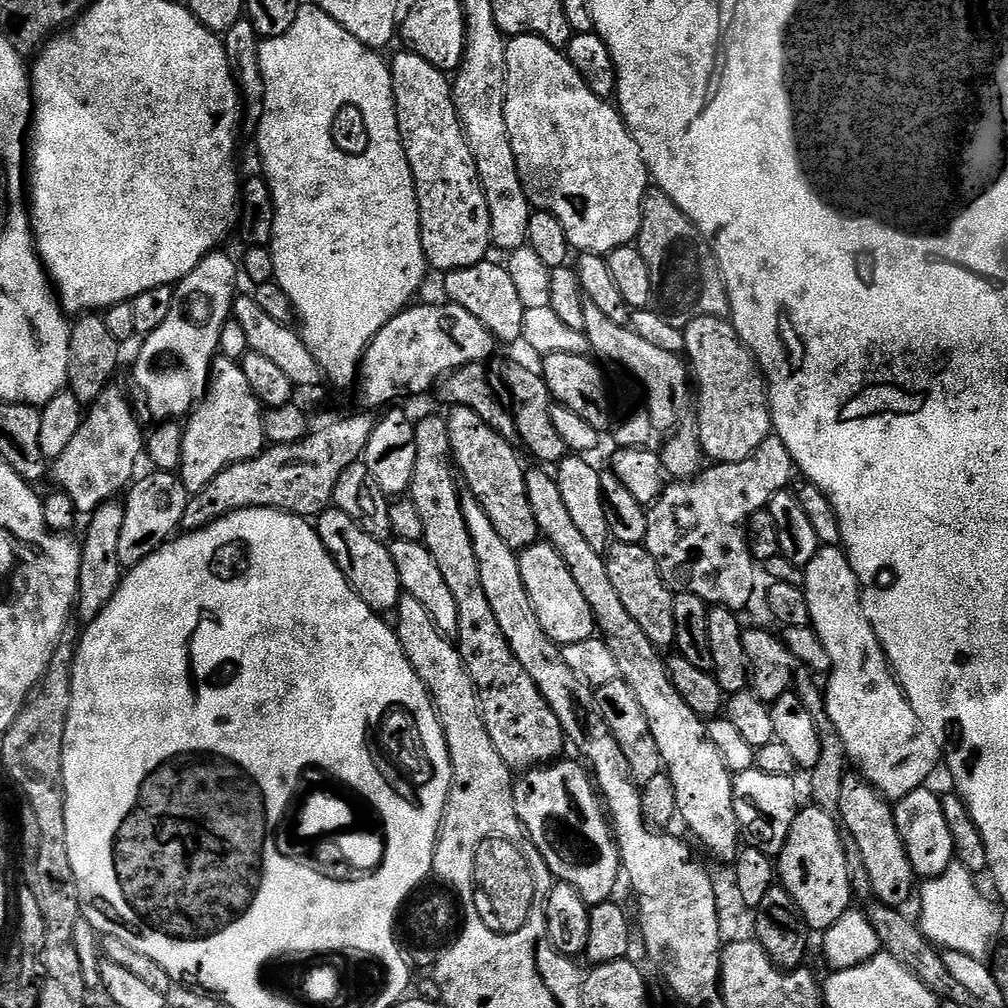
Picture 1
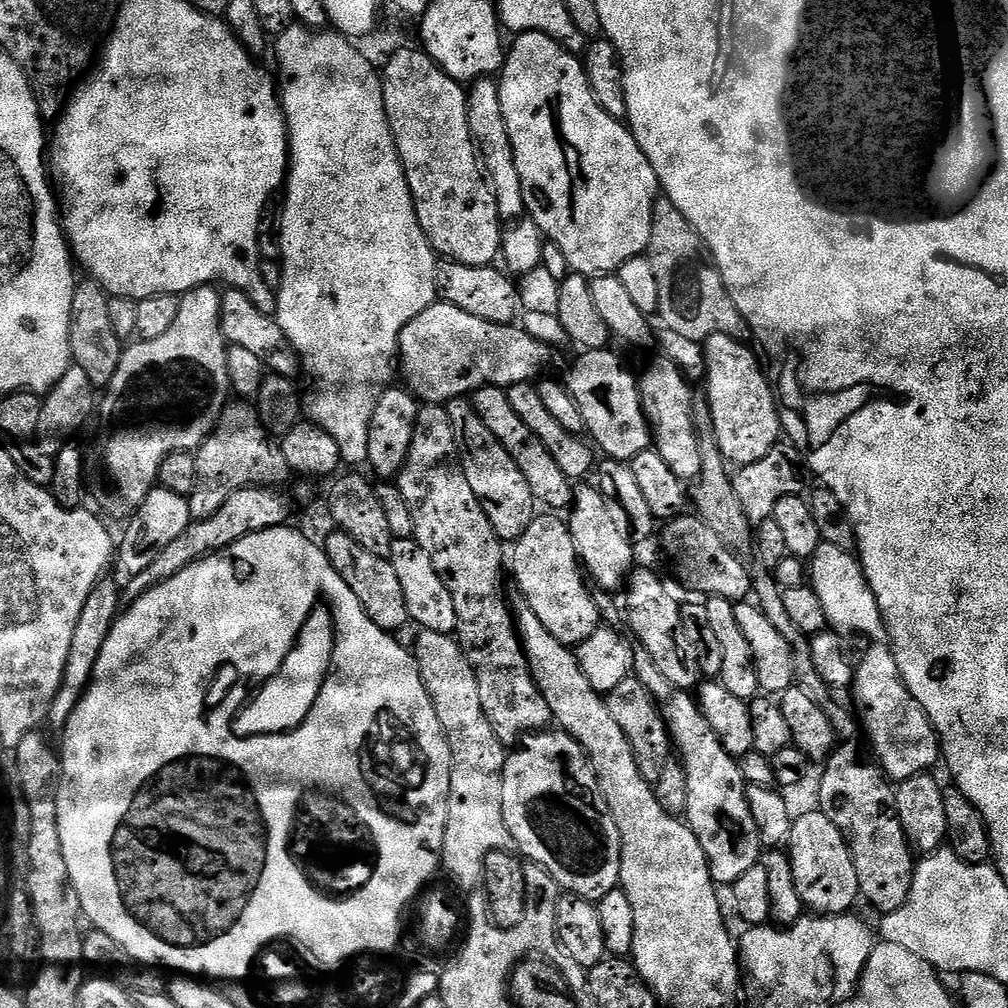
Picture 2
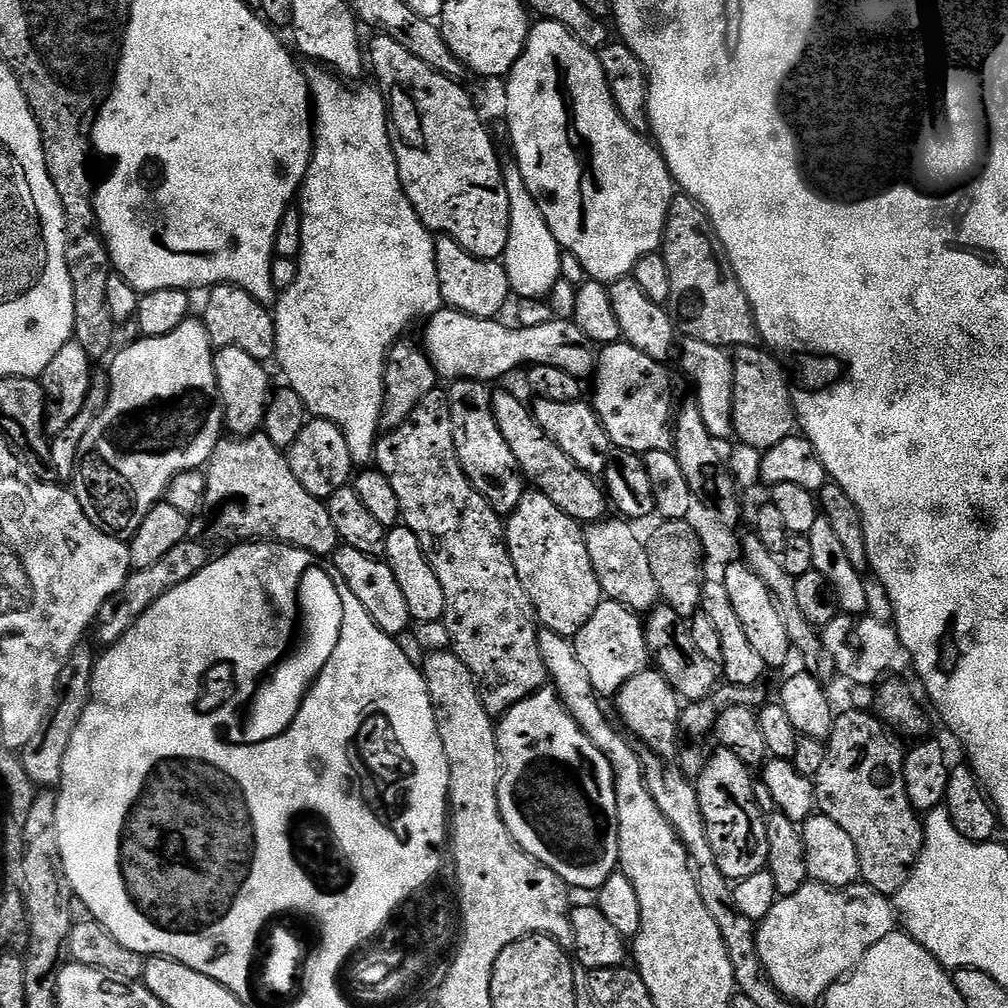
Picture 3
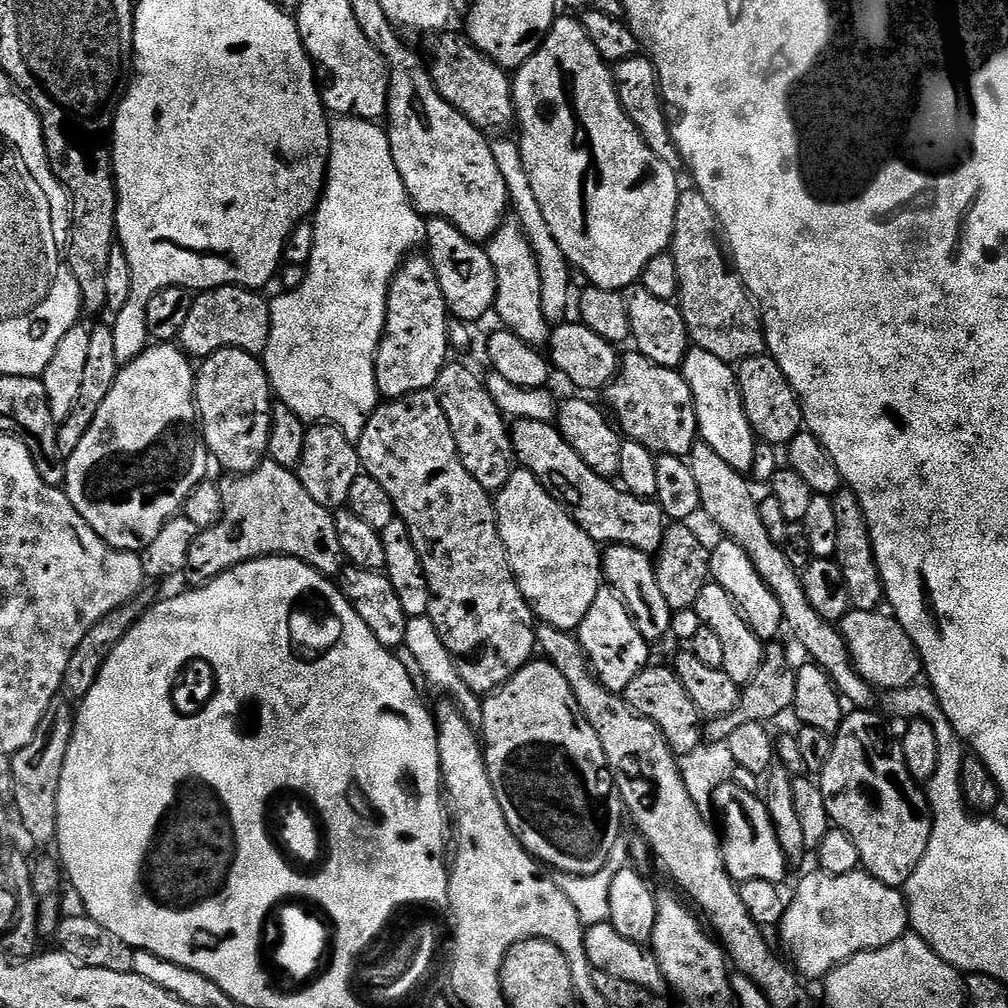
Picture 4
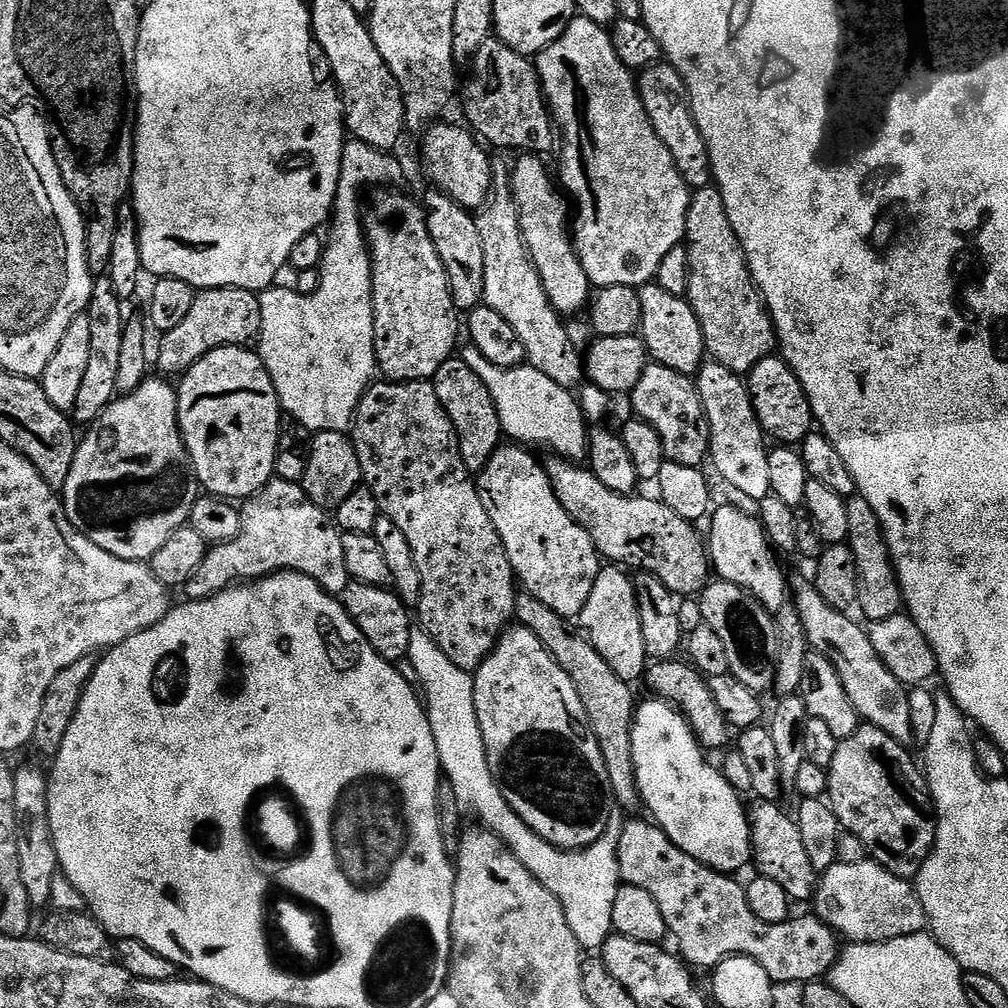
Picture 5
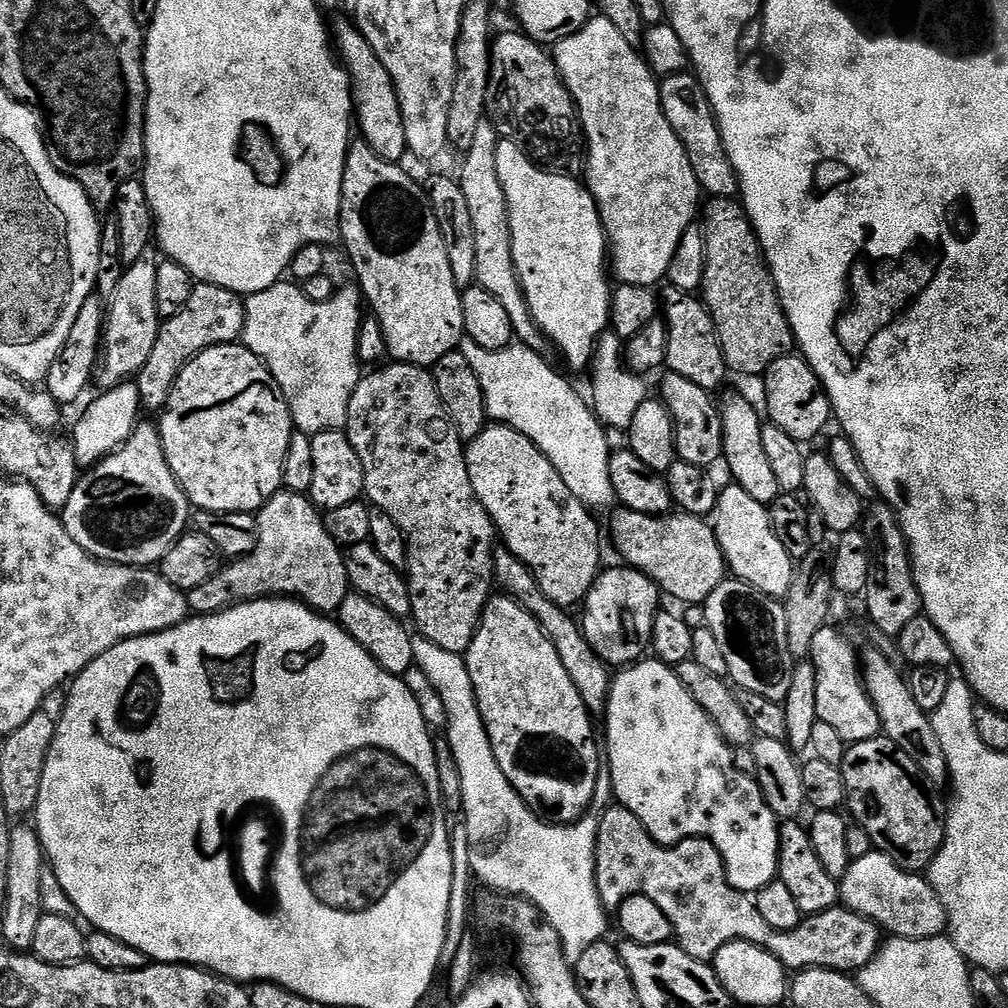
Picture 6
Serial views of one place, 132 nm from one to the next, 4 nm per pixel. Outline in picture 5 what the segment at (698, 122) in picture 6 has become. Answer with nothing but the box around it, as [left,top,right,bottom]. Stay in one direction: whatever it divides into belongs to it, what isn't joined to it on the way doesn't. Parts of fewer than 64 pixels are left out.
[638,62,713,189]

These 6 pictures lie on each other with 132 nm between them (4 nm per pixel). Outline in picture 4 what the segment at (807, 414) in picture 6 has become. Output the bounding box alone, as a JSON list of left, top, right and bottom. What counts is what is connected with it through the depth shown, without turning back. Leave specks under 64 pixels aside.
[738,354,804,444]

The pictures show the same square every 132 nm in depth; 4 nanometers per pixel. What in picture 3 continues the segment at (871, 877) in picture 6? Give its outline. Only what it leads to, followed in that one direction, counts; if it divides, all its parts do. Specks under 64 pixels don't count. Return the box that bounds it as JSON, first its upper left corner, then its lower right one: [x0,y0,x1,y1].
[756,882,898,1005]

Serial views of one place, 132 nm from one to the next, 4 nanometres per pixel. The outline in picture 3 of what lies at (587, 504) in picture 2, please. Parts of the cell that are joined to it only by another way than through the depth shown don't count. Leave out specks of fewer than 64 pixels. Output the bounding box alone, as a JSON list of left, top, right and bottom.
[583,518,661,614]

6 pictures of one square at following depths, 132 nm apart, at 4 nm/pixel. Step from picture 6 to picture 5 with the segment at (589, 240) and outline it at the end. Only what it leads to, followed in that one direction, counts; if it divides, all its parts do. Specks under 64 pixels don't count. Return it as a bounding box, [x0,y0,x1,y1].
[511,154,590,314]

